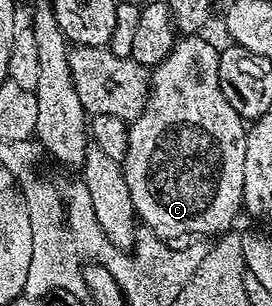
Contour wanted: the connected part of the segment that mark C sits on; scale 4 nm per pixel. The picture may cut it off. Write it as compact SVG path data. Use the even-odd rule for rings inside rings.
M201 34L181 36L172 53L150 71L150 96L140 115L130 123L128 153L120 160L124 181L128 181L128 190L132 193L134 214L145 230L167 241L175 241L181 235L217 237L235 226L234 218L243 210L248 127L236 109L228 105L224 93L220 93L219 48L202 38L206 37Z

